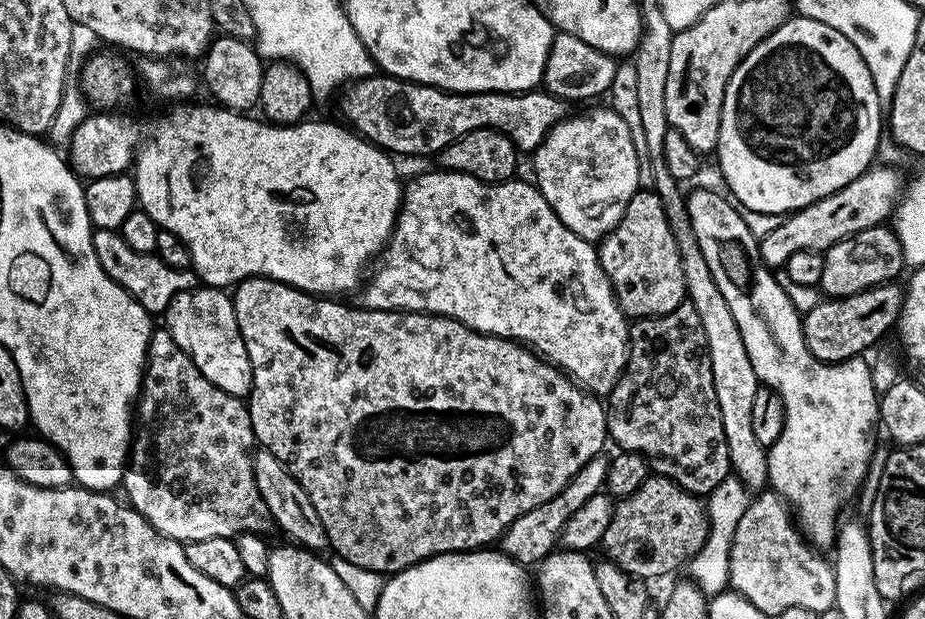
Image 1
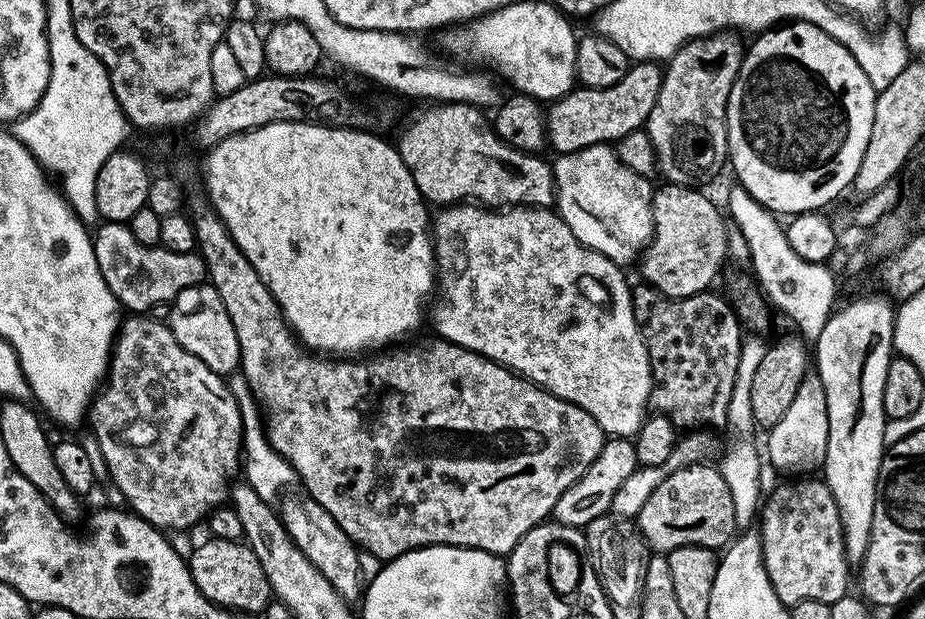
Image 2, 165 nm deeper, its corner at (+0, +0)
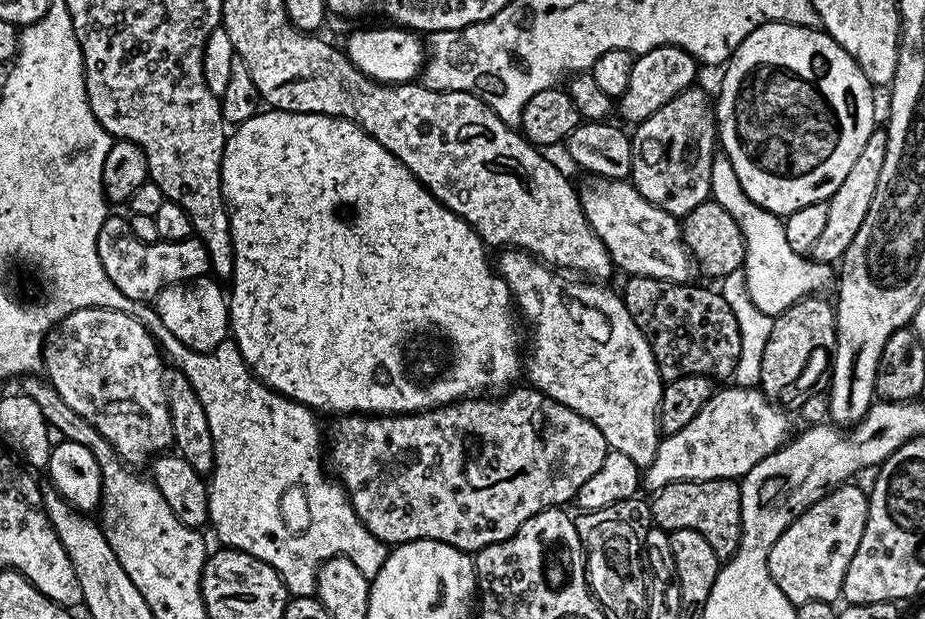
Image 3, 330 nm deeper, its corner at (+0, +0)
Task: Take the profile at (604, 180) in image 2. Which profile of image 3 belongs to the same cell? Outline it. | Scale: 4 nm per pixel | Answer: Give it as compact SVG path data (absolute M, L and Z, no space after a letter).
M603 178L589 179L585 188L579 189L580 205L598 238L606 246L613 265L620 268L629 277L649 276L659 280L669 280L675 284L686 284L693 279L694 261L684 245L682 224L677 217L670 215L666 210L654 206L628 180L605 180Z

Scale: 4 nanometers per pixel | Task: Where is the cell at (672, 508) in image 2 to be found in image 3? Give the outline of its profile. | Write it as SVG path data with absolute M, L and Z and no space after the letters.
M679 480L667 484L651 499L652 523L655 527L669 534L678 530L698 530L698 534L702 534L702 538L714 546L721 562L729 560L738 550L742 534L742 502L736 480Z

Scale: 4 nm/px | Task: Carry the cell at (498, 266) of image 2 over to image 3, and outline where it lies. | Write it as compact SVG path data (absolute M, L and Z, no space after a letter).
M504 250L500 256L500 264L498 263L498 271L504 277L504 281L508 284L509 290L512 292L512 299L515 307L524 315L526 323L532 327L532 349L526 352L526 376L529 376L531 387L538 392L543 392L545 396L554 398L554 402L558 402L562 406L566 406L570 410L574 410L578 414L582 414L582 418L586 418L594 426L598 426L598 430L602 430L602 434L606 438L609 449L614 452L626 454L626 458L630 458L630 462L634 462L634 466L638 466L641 470L650 466L650 462L654 462L654 454L658 454L658 446L662 439L660 431L660 399L664 393L665 381L660 378L660 371L656 365L656 359L652 353L652 347L648 344L648 339L642 334L642 330L638 330L638 326L634 322L634 318L626 310L623 299L619 295L616 296L610 289L604 288L603 283L589 282L584 278L568 278L572 280L563 280L559 271L553 270L549 265L539 261L534 256L528 255L527 252L519 250Z

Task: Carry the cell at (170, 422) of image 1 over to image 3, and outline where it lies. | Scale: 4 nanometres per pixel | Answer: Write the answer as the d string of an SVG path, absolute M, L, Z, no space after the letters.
M83 308L74 310L66 318L62 318L59 324L55 325L49 331L44 341L44 367L42 369L46 380L52 388L61 395L61 398L74 410L75 414L81 415L102 438L110 442L117 454L128 466L137 466L136 464L147 465L157 454L173 447L172 441L172 419L168 409L168 389L166 387L166 371L164 372L164 360L160 357L160 348L156 345L157 337L146 330L146 326L138 318L134 318L125 312L118 310L102 310L101 308Z

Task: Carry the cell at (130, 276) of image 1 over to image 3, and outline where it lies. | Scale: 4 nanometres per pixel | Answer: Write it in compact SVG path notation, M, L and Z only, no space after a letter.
M109 214L102 222L102 230L98 230L98 267L106 270L110 282L114 282L114 286L118 286L126 298L145 302L155 301L163 288L199 280L210 272L206 246L195 235L173 244L147 244L134 238L128 220L116 214Z

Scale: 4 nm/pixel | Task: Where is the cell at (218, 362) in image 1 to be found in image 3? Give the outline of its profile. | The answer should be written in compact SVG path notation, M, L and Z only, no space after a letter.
M201 278L189 280L187 284L172 284L163 288L154 301L155 310L164 323L163 331L200 354L214 350L230 336L226 292L215 282L212 278Z

